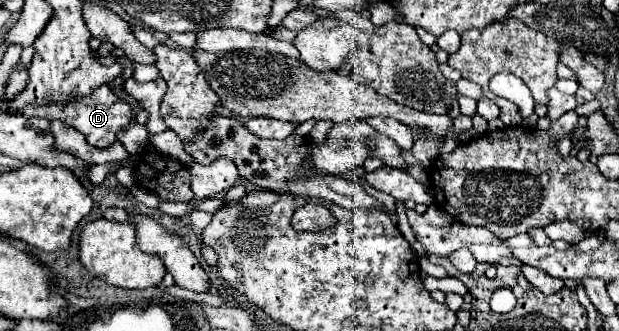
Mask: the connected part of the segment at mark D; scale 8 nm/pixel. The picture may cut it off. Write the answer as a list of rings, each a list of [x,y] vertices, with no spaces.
[[[97,87],[97,91],[93,91],[93,95],[85,97],[85,99],[75,99],[73,103],[69,103],[67,107],[61,107],[61,105],[45,105],[45,107],[25,107],[23,113],[27,117],[41,117],[41,119],[59,119],[63,121],[65,125],[77,129],[79,133],[85,135],[87,143],[91,143],[93,147],[99,147],[99,149],[105,149],[109,147],[111,143],[117,141],[117,131],[121,129],[127,129],[129,123],[133,121],[133,113],[131,113],[131,107],[119,107],[117,105],[117,95],[111,91],[111,87]]]

